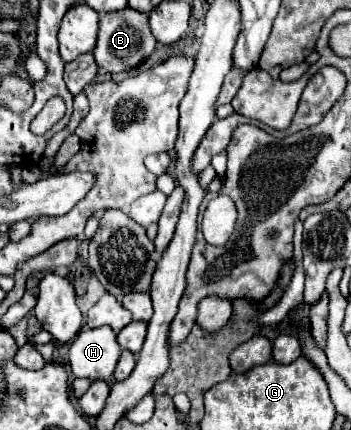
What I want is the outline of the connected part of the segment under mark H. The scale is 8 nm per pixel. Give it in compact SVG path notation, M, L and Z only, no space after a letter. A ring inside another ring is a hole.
M106 325L78 333L68 351L74 377L86 377L90 381L110 379L118 357L120 345L116 341L116 333Z

